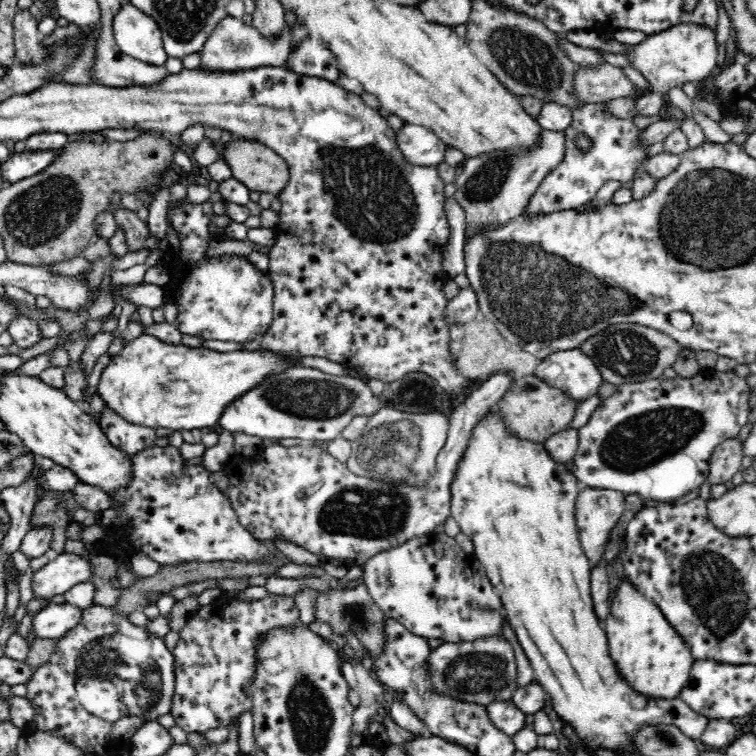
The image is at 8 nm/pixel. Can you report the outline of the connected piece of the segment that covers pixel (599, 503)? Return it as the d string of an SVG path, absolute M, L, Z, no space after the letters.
M581 488L575 502L576 525L579 539L584 554L589 558L592 567L596 567L603 562L603 554L608 544L612 530L616 527L619 519L624 514L624 502L626 494L619 490L610 488Z

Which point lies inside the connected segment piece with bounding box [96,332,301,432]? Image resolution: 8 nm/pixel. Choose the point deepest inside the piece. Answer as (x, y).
(149, 383)

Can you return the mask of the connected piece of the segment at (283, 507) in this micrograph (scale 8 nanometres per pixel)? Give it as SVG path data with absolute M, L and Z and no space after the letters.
M500 372L482 381L482 386L474 390L464 403L452 407L449 415L447 442L437 455L437 471L430 475L426 482L416 485L388 483L364 475L354 474L347 465L332 457L324 445L316 443L296 444L294 442L274 442L265 446L256 457L246 456L238 464L238 456L232 456L222 468L228 476L228 487L223 493L233 506L234 513L242 527L254 538L276 540L284 538L304 550L317 554L321 558L339 558L348 567L362 567L374 554L390 547L398 546L410 538L430 534L436 526L443 524L451 516L450 484L454 480L458 464L463 458L467 444L470 443L472 430L494 408L498 400L504 397L517 376L514 372Z

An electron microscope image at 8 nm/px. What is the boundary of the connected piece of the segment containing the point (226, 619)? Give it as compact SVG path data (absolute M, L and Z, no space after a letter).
M268 593L256 601L238 600L234 594L223 594L207 605L200 605L188 622L178 631L179 640L172 650L174 654L175 691L170 714L176 724L186 732L202 734L207 730L227 727L238 721L243 710L251 710L253 702L251 689L258 666L257 642L262 633L270 629L293 629L301 621L300 611L293 596Z

